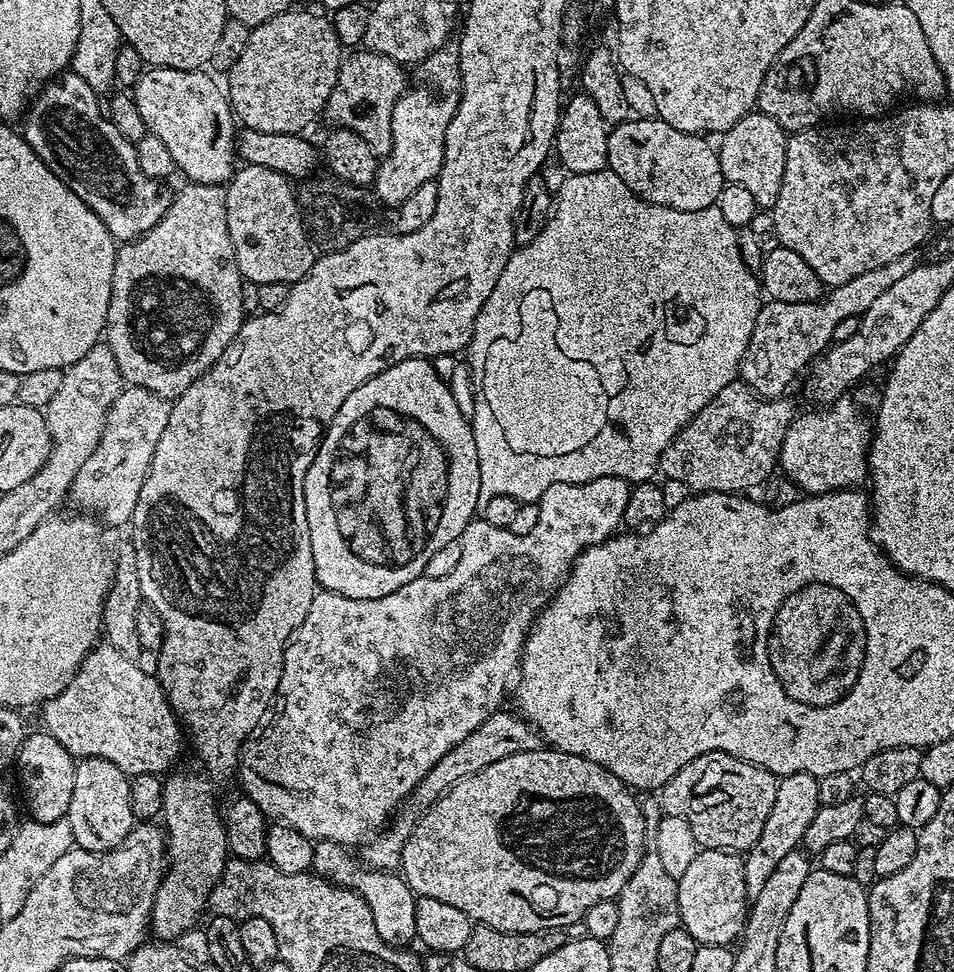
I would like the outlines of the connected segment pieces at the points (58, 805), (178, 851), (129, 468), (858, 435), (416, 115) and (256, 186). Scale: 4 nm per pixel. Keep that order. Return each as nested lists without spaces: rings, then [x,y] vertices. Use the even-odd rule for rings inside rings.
[[[46,730],[25,735],[14,761],[24,788],[29,817],[38,822],[56,822],[67,817],[71,795],[74,792],[75,759]]]
[[[176,770],[164,780],[162,798],[162,827],[166,833],[167,868],[160,878],[160,885],[154,898],[150,932],[157,941],[176,942],[183,932],[188,932],[196,924],[196,919],[209,907],[212,888],[218,882],[224,865],[230,859],[228,850],[228,831],[224,828],[221,805],[216,805],[216,792],[204,776],[192,772]]]
[[[121,387],[120,393],[110,406],[102,436],[98,438],[94,452],[90,454],[90,458],[86,458],[86,462],[82,462],[78,474],[74,474],[74,480],[66,495],[67,499],[69,501],[72,499],[80,508],[93,508],[108,524],[127,525],[134,514],[134,506],[138,506],[138,494],[142,494],[142,482],[146,482],[146,474],[150,470],[150,462],[158,446],[158,438],[162,438],[162,430],[166,430],[166,422],[171,413],[169,401],[165,397],[145,388]]]
[[[845,394],[826,407],[797,415],[786,430],[778,468],[807,495],[860,488],[867,483],[866,463],[873,429],[871,423],[864,420],[852,398]]]
[[[451,47],[439,48],[415,65],[416,80],[420,84],[405,87],[394,106],[392,119],[392,148],[376,166],[374,191],[381,205],[398,206],[422,186],[422,182],[436,180],[442,170],[446,130],[458,110],[464,80],[460,77],[460,57]]]
[[[244,164],[237,167],[226,185],[226,226],[230,230],[230,242],[234,246],[234,258],[238,262],[241,277],[258,285],[266,282],[282,282],[293,285],[301,280],[314,263],[314,245],[306,231],[300,201],[289,177],[282,172],[266,170],[266,166]]]

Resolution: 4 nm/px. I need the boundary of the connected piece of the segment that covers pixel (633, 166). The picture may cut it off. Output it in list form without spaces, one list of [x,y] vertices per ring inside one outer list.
[[[663,122],[656,124],[615,125],[608,134],[608,168],[618,174],[632,188],[635,196],[649,200],[652,204],[664,204],[674,210],[706,210],[717,203],[720,191],[726,188],[726,181],[720,165],[720,154],[707,144],[703,135],[694,132],[679,132],[674,126]]]

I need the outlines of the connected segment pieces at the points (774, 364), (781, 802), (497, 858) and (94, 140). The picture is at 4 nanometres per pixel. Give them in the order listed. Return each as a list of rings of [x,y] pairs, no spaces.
[[[916,252],[902,254],[902,258],[886,262],[886,266],[866,270],[866,274],[858,274],[858,278],[850,282],[835,285],[827,295],[814,302],[768,300],[761,303],[760,313],[754,322],[754,334],[750,334],[746,354],[742,354],[739,379],[749,384],[761,400],[783,397],[787,393],[784,391],[787,390],[788,383],[800,371],[803,373],[833,343],[832,335],[837,325],[841,325],[846,318],[866,315],[872,303],[885,290],[890,290],[894,282],[899,282],[905,274],[910,274],[917,263]]]
[[[809,772],[779,777],[774,794],[774,807],[770,809],[770,818],[766,818],[766,826],[762,826],[762,838],[758,838],[758,842],[754,842],[754,846],[750,846],[742,856],[749,897],[753,898],[758,894],[786,854],[801,847],[806,826],[810,826],[814,814],[818,814],[822,807],[818,798],[819,785],[819,779],[811,776]]]
[[[541,746],[534,750],[526,750],[518,754],[510,754],[510,758],[501,758],[498,762],[490,762],[478,774],[459,780],[449,792],[439,796],[428,809],[417,819],[410,838],[404,844],[399,871],[417,897],[438,898],[442,902],[450,902],[450,906],[458,906],[462,914],[466,914],[474,922],[490,926],[503,932],[545,932],[547,928],[563,928],[567,930],[571,924],[583,921],[586,910],[603,900],[616,900],[620,891],[630,882],[634,870],[644,857],[644,828],[646,821],[641,801],[635,800],[633,789],[621,782],[617,776],[610,774],[598,762],[590,762],[590,758],[582,758],[578,754],[557,752],[551,746]]]
[[[65,70],[45,84],[31,101],[23,120],[22,135],[26,143],[38,154],[38,158],[42,158],[42,162],[46,162],[49,170],[58,174],[58,178],[62,178],[62,182],[66,182],[66,186],[70,186],[70,190],[74,190],[74,194],[78,194],[78,198],[82,198],[82,202],[86,202],[86,206],[102,218],[113,240],[127,242],[143,236],[166,214],[170,196],[164,193],[164,184],[142,172],[138,166],[135,143],[123,137],[110,120],[98,114],[98,94],[90,90],[87,82],[78,78],[76,72]]]

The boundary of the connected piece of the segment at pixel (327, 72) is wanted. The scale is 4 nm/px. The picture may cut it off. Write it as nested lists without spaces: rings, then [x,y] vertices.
[[[296,11],[278,14],[252,29],[246,50],[226,74],[228,103],[244,128],[300,134],[328,104],[340,73],[340,39],[327,15]]]

